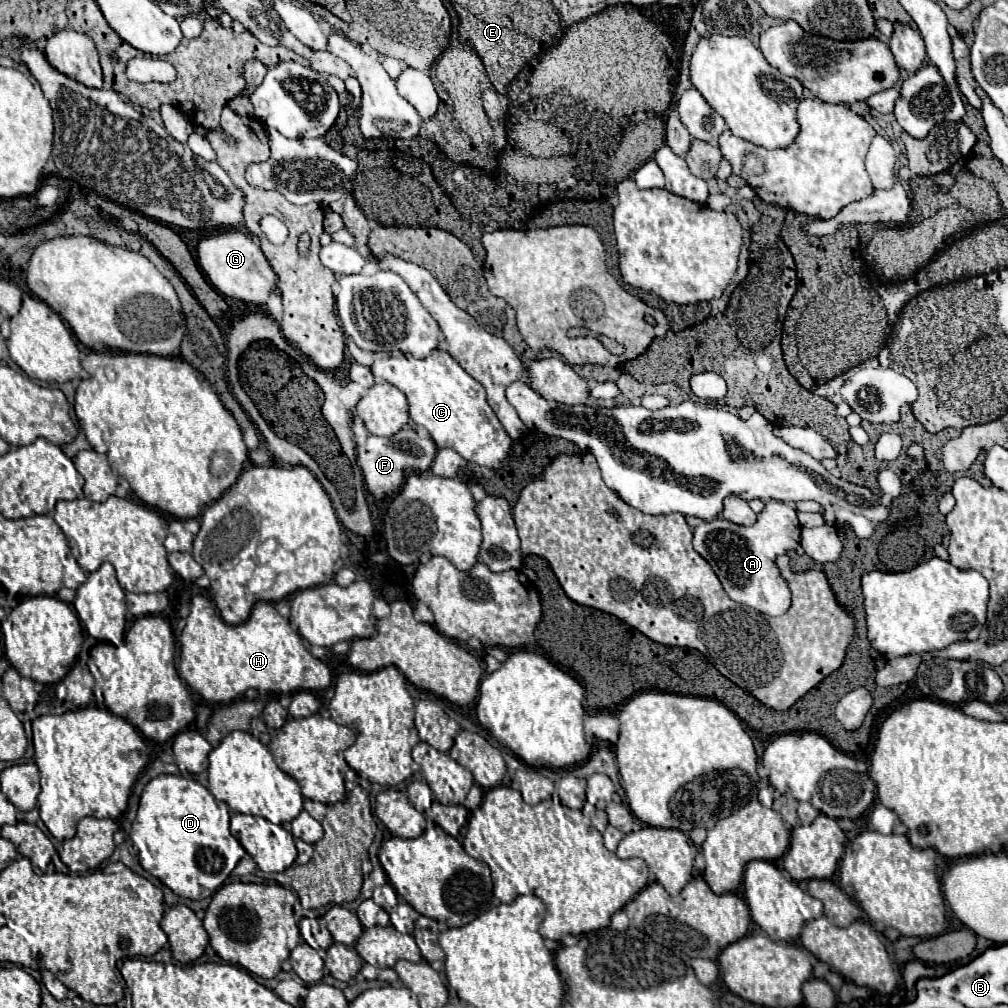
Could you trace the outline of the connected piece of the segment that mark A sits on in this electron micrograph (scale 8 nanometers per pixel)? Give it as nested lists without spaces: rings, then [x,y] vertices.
[[[769,500],[753,526],[739,526],[725,518],[701,522],[693,530],[693,548],[709,562],[731,600],[767,616],[781,616],[791,606],[791,592],[775,566],[775,558],[795,550],[799,546],[799,536],[801,526],[795,508],[786,502]]]

